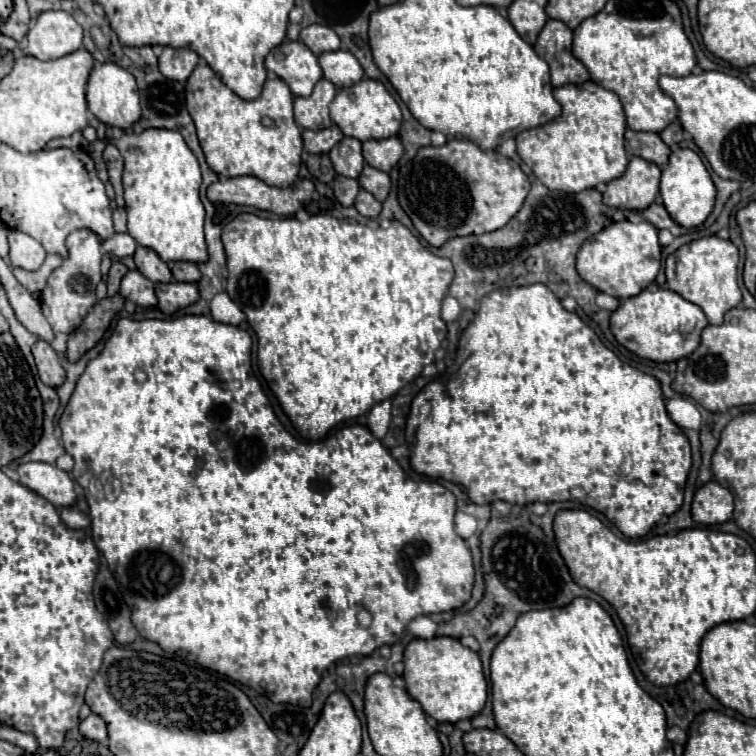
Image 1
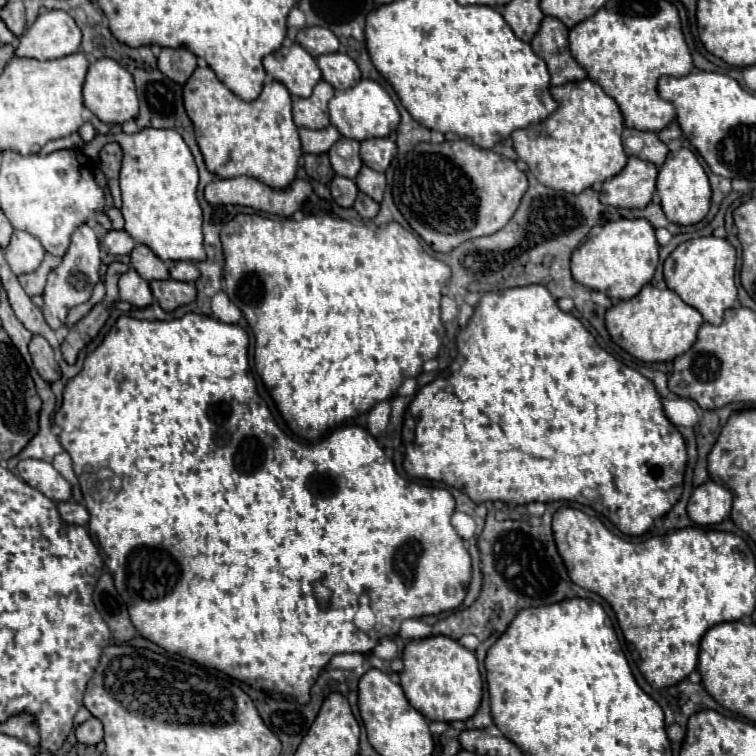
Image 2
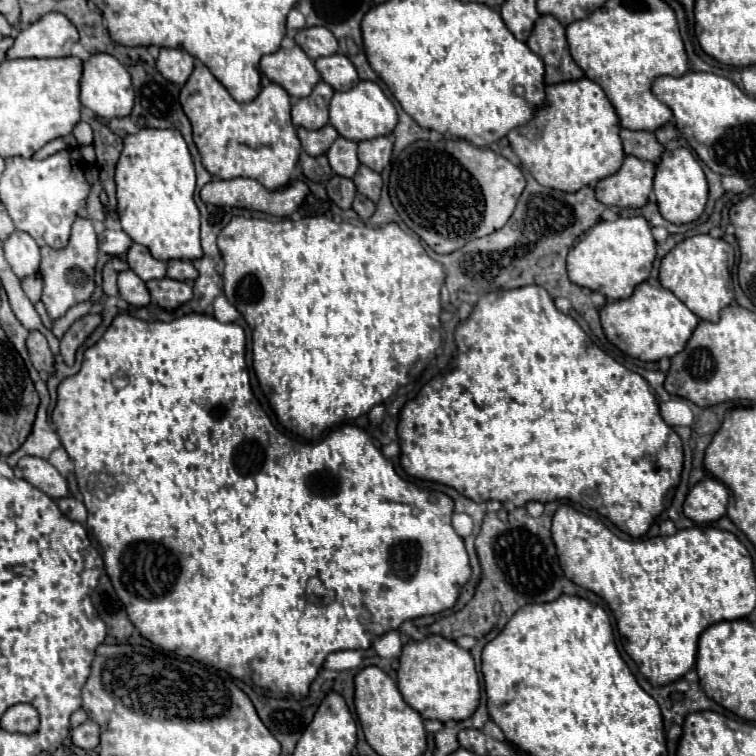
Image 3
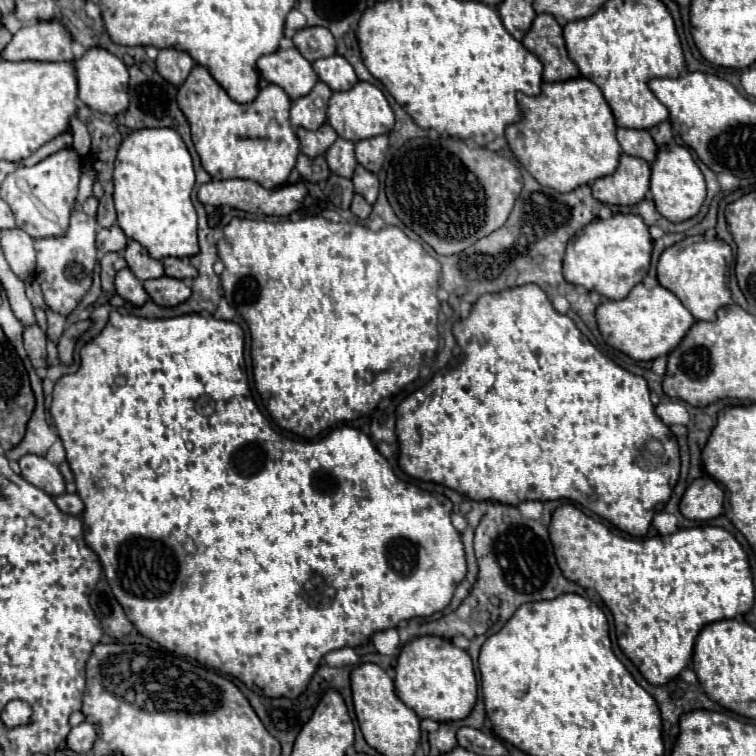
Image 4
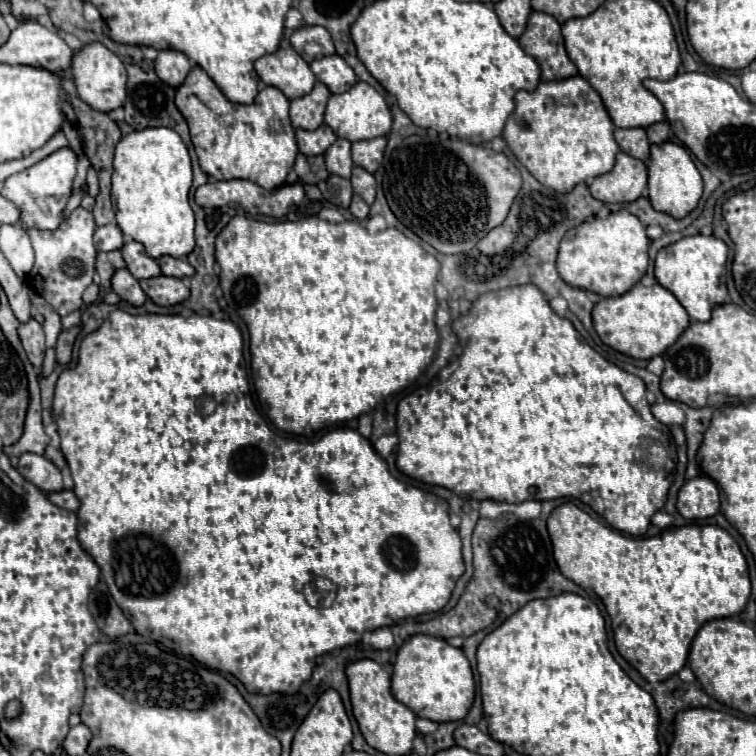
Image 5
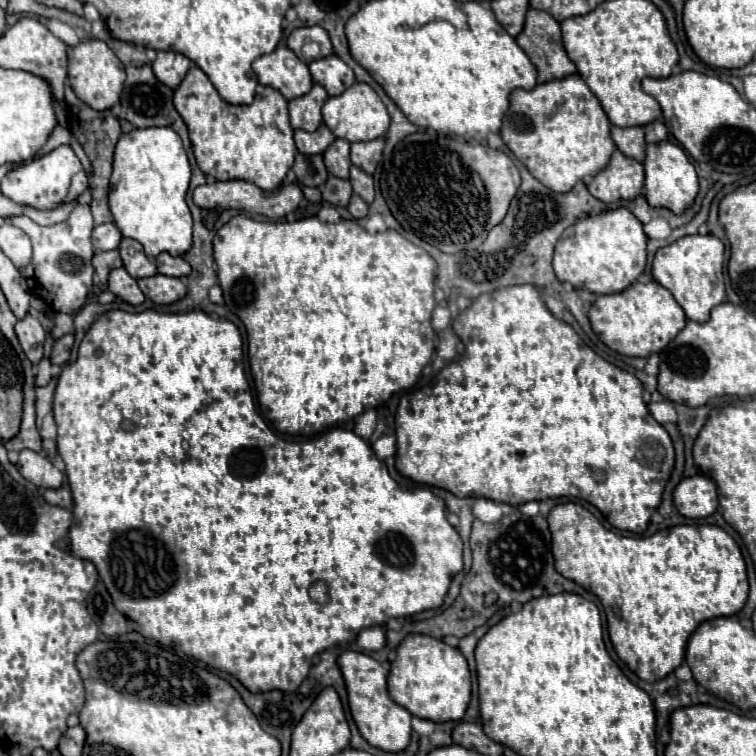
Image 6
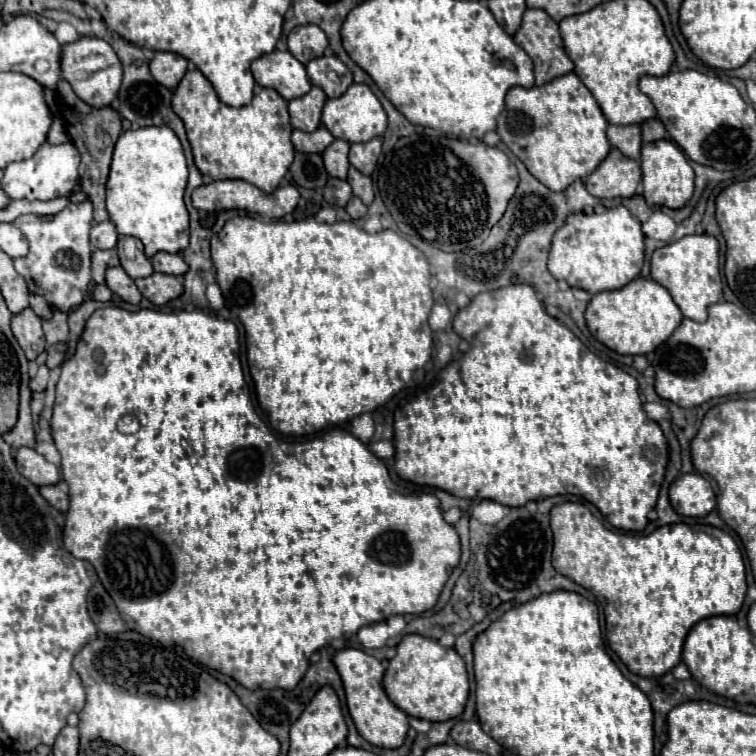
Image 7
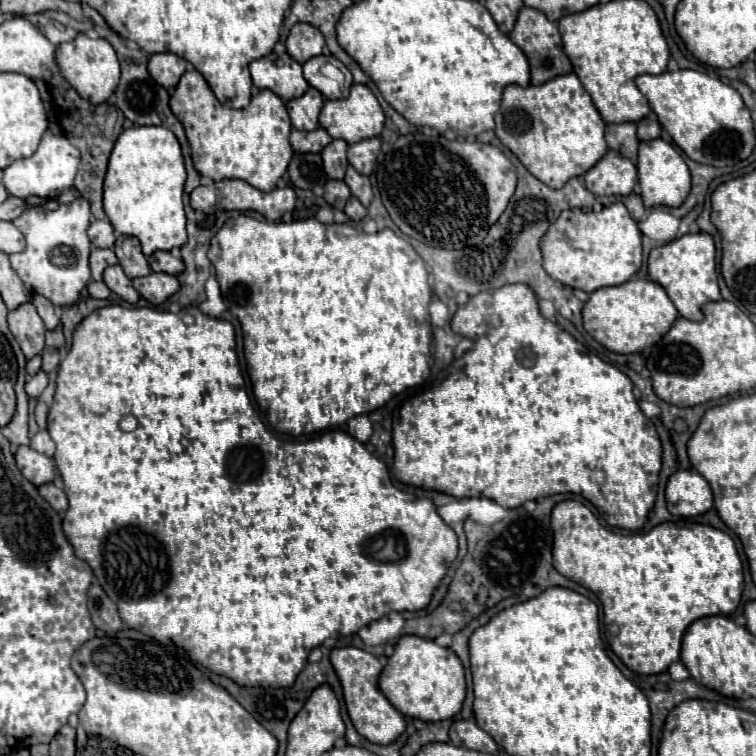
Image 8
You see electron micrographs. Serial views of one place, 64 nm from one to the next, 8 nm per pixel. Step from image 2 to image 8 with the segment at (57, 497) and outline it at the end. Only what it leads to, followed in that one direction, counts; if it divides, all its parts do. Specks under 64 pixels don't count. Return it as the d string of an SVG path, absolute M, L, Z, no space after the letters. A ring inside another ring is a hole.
M18 446L16 464L22 476L34 486L42 486L54 480L54 462L48 456L32 450L30 446Z

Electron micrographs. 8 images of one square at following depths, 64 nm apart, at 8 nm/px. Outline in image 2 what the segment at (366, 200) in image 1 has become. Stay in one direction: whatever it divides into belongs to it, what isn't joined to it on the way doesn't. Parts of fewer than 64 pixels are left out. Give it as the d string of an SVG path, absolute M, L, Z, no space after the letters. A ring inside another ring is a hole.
M360 192L358 194L358 198L356 198L356 202L354 202L354 210L362 216L362 218L374 218L376 214L378 214L378 210L380 210L380 204L376 204L368 194L364 194L364 192Z

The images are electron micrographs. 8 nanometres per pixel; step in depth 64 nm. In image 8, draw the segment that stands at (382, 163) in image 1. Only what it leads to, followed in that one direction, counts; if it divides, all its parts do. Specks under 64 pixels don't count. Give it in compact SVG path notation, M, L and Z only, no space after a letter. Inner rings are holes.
M368 138L348 148L348 162L364 176L370 176L380 152L380 138Z

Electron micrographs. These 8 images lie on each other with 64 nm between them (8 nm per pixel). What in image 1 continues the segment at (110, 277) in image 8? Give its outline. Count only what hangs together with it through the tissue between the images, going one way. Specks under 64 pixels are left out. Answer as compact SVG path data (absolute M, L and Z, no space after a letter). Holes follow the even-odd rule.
M132 270L122 278L120 294L126 300L132 300L136 306L156 306L158 298L154 294L154 282L150 282L146 276L142 276L138 270Z

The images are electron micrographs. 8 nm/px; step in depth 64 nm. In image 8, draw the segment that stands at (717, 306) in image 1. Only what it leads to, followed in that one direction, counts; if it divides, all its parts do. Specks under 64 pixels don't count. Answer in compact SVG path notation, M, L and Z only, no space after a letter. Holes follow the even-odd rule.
M706 232L684 234L664 246L654 248L648 258L648 274L650 280L660 284L668 292L680 316L688 320L696 320L696 322L702 320L704 318L702 306L720 300L720 288L716 276L716 246L712 236Z

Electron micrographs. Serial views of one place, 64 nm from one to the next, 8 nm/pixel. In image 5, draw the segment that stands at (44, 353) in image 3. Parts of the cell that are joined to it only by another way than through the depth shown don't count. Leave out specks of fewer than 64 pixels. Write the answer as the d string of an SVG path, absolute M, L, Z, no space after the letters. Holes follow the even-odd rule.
M32 318L30 322L20 324L18 334L20 334L20 340L24 344L24 350L28 354L28 360L32 362L32 366L36 370L40 370L42 368L42 362L44 362L44 350L46 350L42 326Z

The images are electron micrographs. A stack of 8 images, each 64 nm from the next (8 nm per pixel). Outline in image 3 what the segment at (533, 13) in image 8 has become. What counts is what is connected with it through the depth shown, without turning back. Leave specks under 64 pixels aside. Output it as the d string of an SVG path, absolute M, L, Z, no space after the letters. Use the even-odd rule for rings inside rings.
M554 16L538 18L526 42L534 54L538 54L538 42L540 42L540 58L546 64L546 84L580 80L584 76L580 66L570 56L566 42L566 28Z

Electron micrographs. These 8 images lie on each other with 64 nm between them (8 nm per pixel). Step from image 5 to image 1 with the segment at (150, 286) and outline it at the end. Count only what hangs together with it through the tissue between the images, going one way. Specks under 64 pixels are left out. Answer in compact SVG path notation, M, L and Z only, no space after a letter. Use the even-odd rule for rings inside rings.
M186 282L156 284L156 296L158 296L158 308L164 314L174 314L174 312L194 304L200 298L198 286L186 284Z

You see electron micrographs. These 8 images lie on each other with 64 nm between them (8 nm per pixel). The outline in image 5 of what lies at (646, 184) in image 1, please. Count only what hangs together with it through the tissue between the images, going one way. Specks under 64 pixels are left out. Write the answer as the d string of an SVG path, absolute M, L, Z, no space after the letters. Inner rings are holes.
M618 152L612 172L594 178L590 192L604 204L620 204L638 200L648 184L648 168L642 160Z

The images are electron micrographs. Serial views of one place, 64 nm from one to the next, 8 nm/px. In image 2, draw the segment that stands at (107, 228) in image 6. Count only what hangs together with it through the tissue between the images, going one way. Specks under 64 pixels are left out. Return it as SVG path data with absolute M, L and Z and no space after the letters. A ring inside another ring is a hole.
M110 230L100 240L100 248L106 254L114 254L114 256L130 254L134 250L134 246L136 246L136 242L124 230Z

